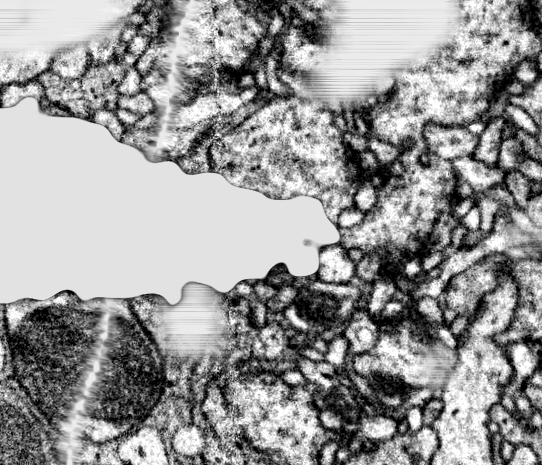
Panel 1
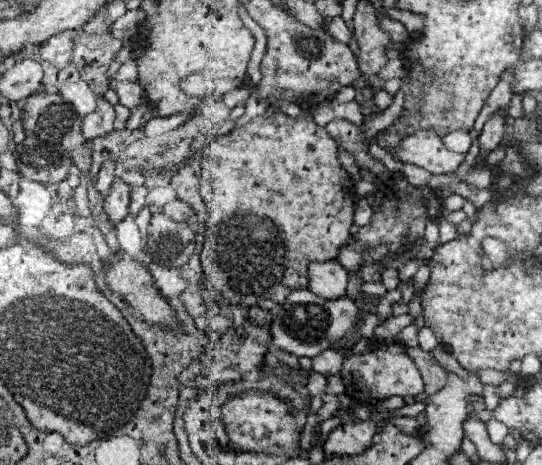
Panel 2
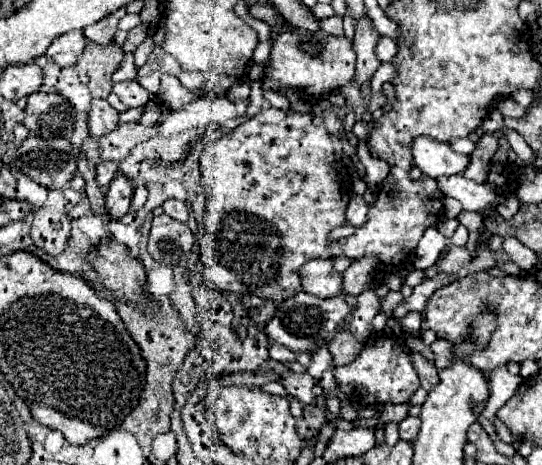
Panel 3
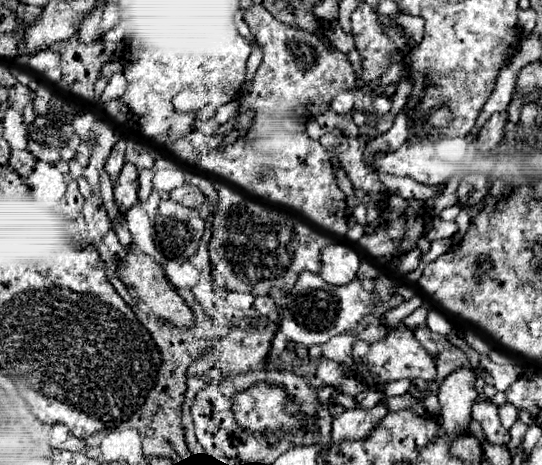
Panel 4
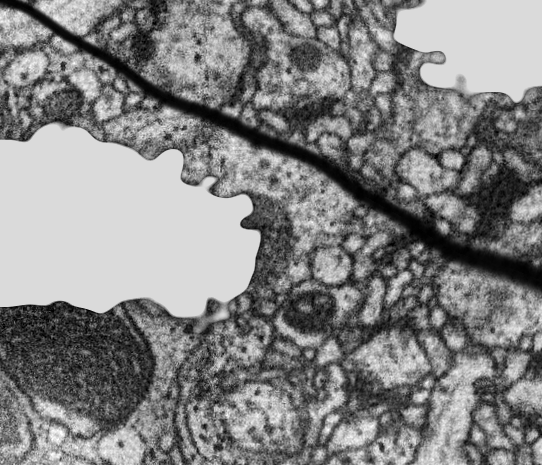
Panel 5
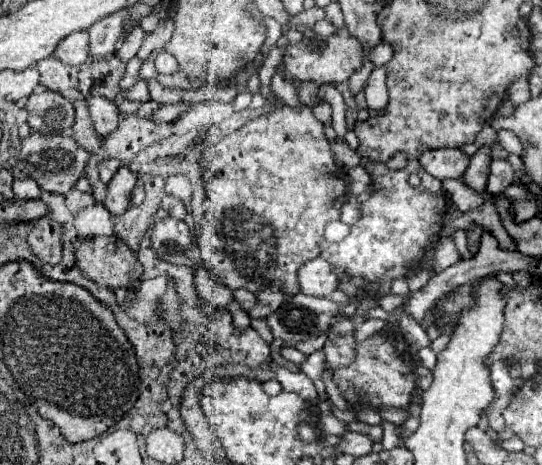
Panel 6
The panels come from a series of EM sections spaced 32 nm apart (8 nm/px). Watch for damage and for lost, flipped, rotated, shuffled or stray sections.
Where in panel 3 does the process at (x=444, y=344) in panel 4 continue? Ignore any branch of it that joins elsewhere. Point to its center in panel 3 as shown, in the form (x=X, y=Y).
(x=429, y=375)

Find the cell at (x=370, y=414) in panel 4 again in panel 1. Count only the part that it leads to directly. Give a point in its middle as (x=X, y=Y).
(x=381, y=428)

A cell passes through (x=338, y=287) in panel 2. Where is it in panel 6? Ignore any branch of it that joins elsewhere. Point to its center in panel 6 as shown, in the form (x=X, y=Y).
(x=317, y=278)

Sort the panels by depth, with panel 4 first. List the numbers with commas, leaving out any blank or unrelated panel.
4, 2, 5, 3, 1, 6

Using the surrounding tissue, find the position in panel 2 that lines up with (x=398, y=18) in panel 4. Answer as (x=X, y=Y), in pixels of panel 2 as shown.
(x=401, y=13)

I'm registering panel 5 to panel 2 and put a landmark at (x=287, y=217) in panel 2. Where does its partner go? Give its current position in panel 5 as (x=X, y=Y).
(x=295, y=201)

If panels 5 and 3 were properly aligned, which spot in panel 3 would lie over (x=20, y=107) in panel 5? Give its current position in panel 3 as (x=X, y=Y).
(x=14, y=119)

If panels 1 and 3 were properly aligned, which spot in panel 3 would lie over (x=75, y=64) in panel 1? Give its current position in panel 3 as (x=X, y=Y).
(x=74, y=51)

